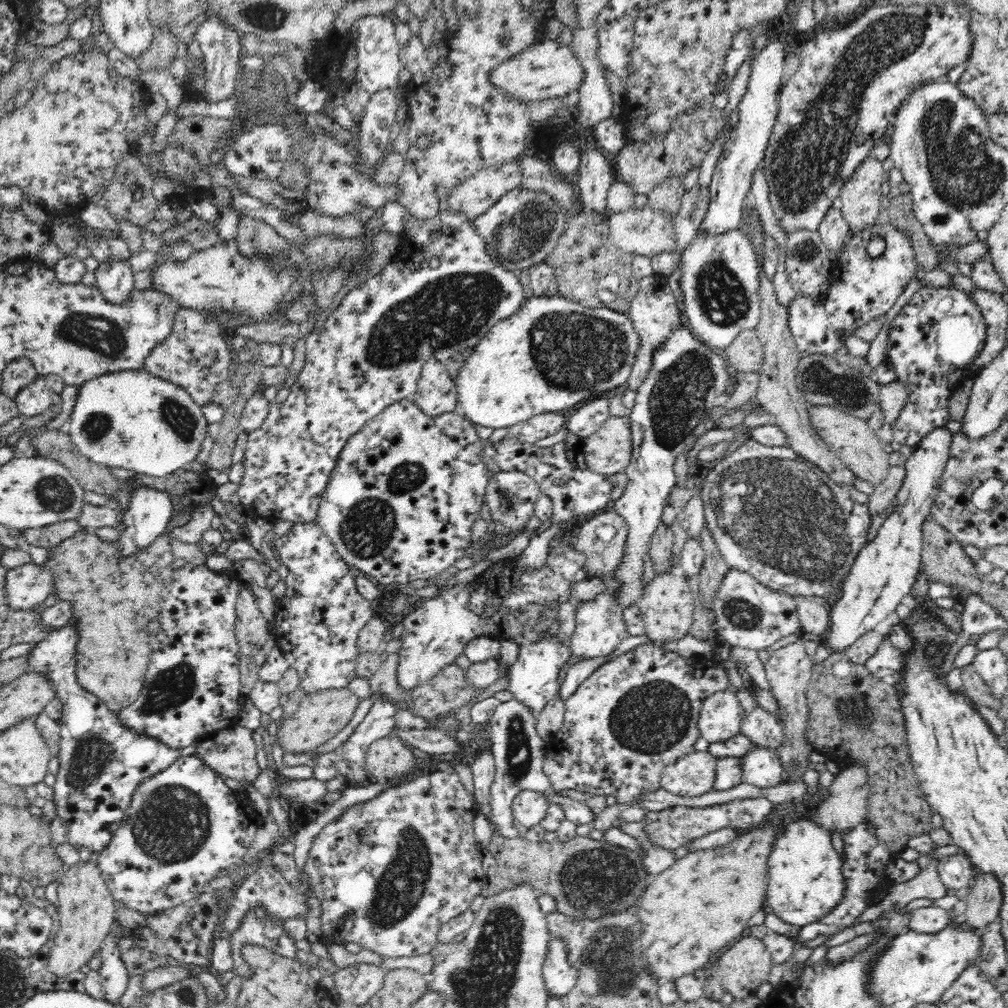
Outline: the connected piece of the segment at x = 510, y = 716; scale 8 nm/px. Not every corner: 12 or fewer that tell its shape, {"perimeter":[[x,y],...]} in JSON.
{"perimeter":[[516,699],[489,719],[495,758],[493,833],[522,835],[511,810],[521,790],[550,796],[545,740]]}

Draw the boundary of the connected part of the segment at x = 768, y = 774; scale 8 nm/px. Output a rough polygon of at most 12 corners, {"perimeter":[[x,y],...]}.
{"perimeter":[[754,747],[742,780],[758,788],[780,783],[782,765],[771,748]]}

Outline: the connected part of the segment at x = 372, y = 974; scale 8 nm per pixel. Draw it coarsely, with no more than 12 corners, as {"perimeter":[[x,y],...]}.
{"perimeter":[[356,963],[333,974],[339,998],[368,1004],[385,969]]}

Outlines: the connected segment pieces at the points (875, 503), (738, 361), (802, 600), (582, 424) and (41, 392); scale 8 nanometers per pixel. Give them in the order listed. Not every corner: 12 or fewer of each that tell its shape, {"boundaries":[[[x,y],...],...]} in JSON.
{"boundaries":[[[892,465],[865,508],[880,514],[896,498],[907,472]],[[744,332],[722,351],[743,373],[760,372],[765,354],[754,333]],[[793,596],[803,634],[828,632],[830,608],[822,598]],[[593,397],[566,418],[582,440],[611,417],[609,399]],[[40,376],[14,400],[27,418],[46,413],[52,393]]]}

